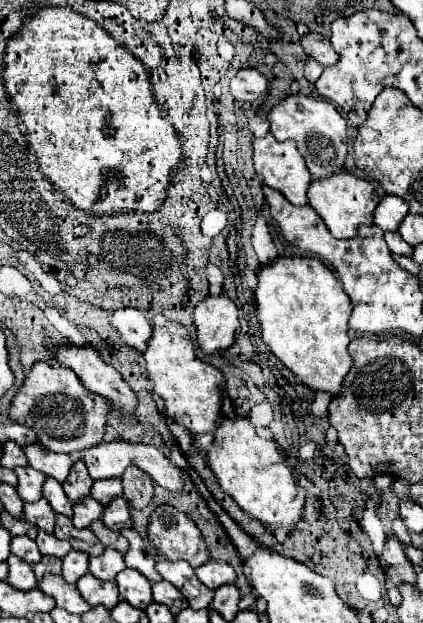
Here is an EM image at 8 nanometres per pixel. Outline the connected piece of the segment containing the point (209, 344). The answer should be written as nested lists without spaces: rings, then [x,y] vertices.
[[[208,296],[194,308],[196,340],[204,354],[226,350],[240,332],[236,304],[226,296]]]

